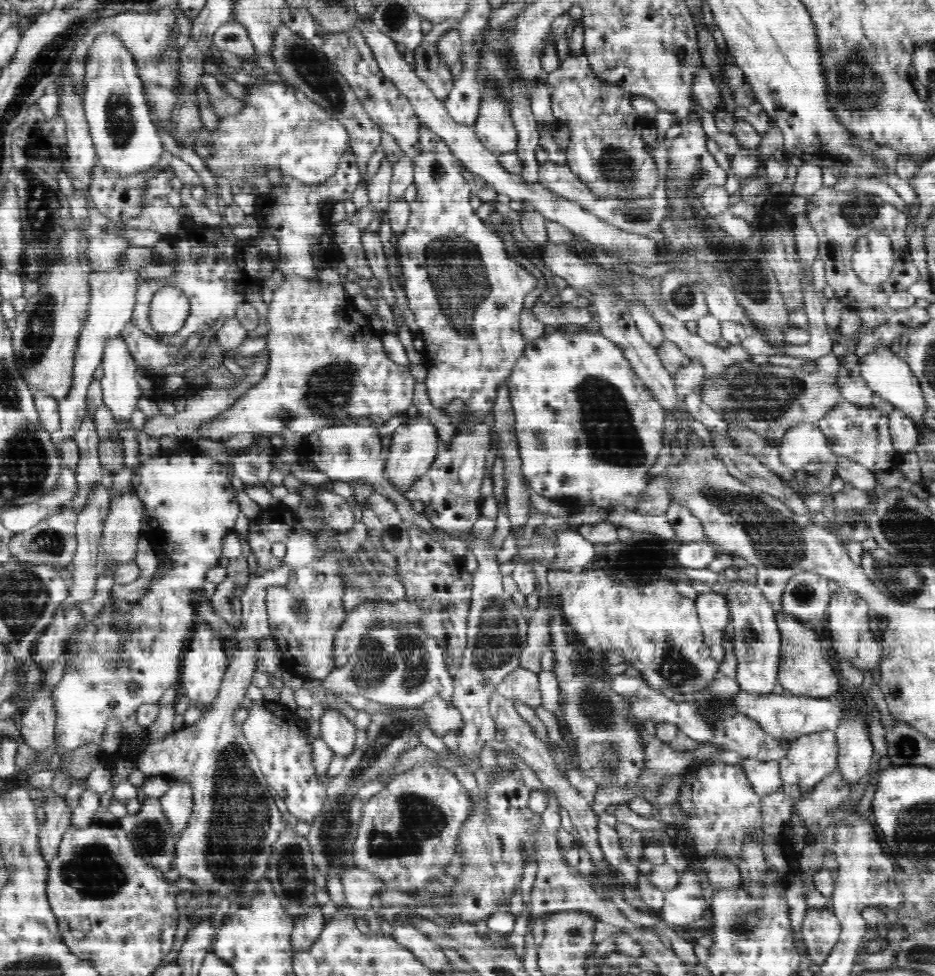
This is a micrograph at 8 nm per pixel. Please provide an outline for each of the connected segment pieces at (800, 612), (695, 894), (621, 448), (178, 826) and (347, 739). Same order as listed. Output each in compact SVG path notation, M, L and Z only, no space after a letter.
M810 571L798 572L786 584L781 596L781 610L802 622L822 620L831 599L828 580Z
M688 865L680 884L672 890L666 892L666 902L664 902L664 918L669 927L680 926L686 928L688 924L694 924L704 918L706 910L706 894L700 885L700 873L696 867Z
M595 326L581 332L574 332L574 334L566 334L560 330L554 334L542 335L536 340L527 342L522 356L518 358L514 368L511 369L506 385L515 414L514 430L518 439L522 472L534 494L549 499L574 498L579 506L598 506L598 508L605 508L607 512L614 506L626 506L628 510L636 510L636 506L642 502L642 492L646 490L648 482L651 481L648 479L650 467L657 463L660 450L662 450L665 410L641 377L633 371L633 367L629 360L626 360L620 345L604 334L600 334L600 330Z
M173 781L168 793L159 800L172 831L176 833L176 838L179 838L194 808L194 792L190 788L190 783Z
M325 708L325 712L320 718L320 738L334 754L347 757L355 751L356 730L355 724L339 710Z

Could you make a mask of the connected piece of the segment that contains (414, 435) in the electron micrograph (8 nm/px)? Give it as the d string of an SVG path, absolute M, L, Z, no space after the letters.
M424 415L411 420L398 427L391 438L391 444L387 451L388 457L385 460L384 474L386 480L399 492L408 492L414 482L431 468L441 449L436 425Z

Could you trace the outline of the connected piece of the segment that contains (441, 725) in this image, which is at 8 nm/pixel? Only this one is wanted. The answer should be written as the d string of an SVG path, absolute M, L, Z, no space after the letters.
M440 695L422 705L428 716L429 729L436 737L444 737L450 731L460 730L464 726L462 714L453 705L448 705Z

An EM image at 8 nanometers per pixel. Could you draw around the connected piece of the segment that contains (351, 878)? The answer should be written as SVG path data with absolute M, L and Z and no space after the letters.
M346 867L340 880L347 904L354 908L370 908L370 898L380 890L383 883L377 874L356 867Z

